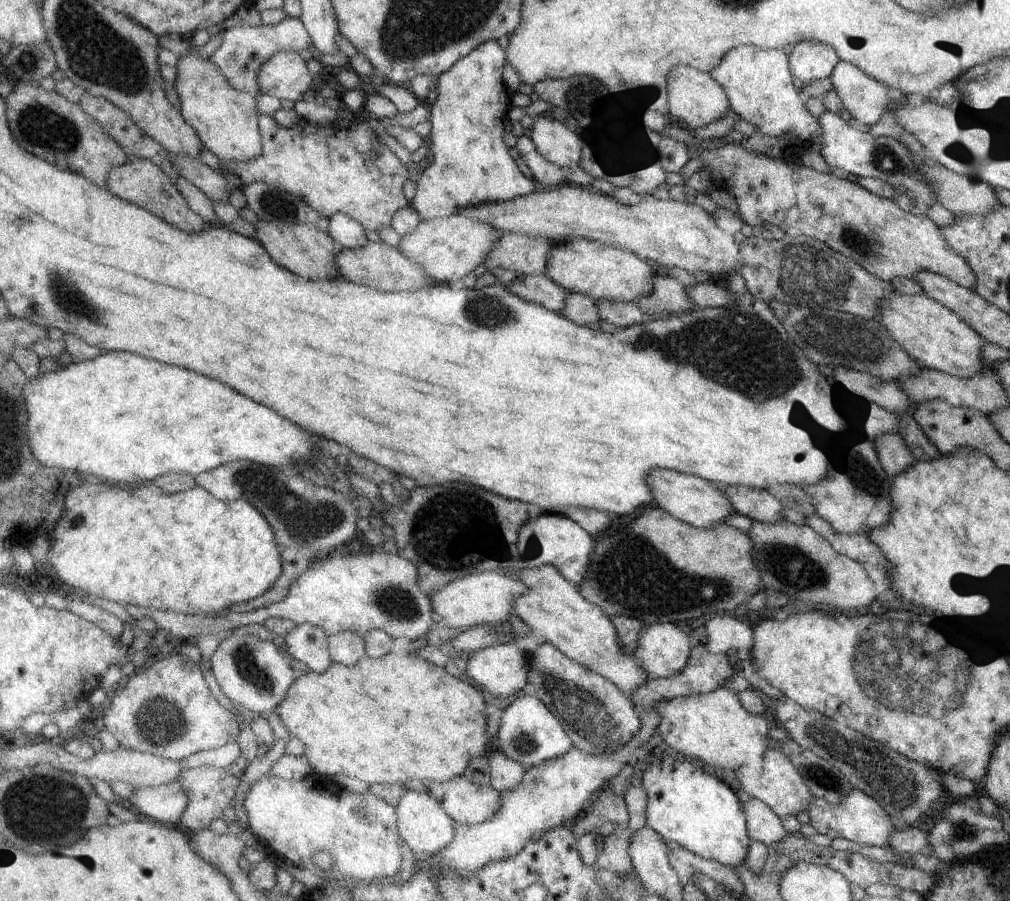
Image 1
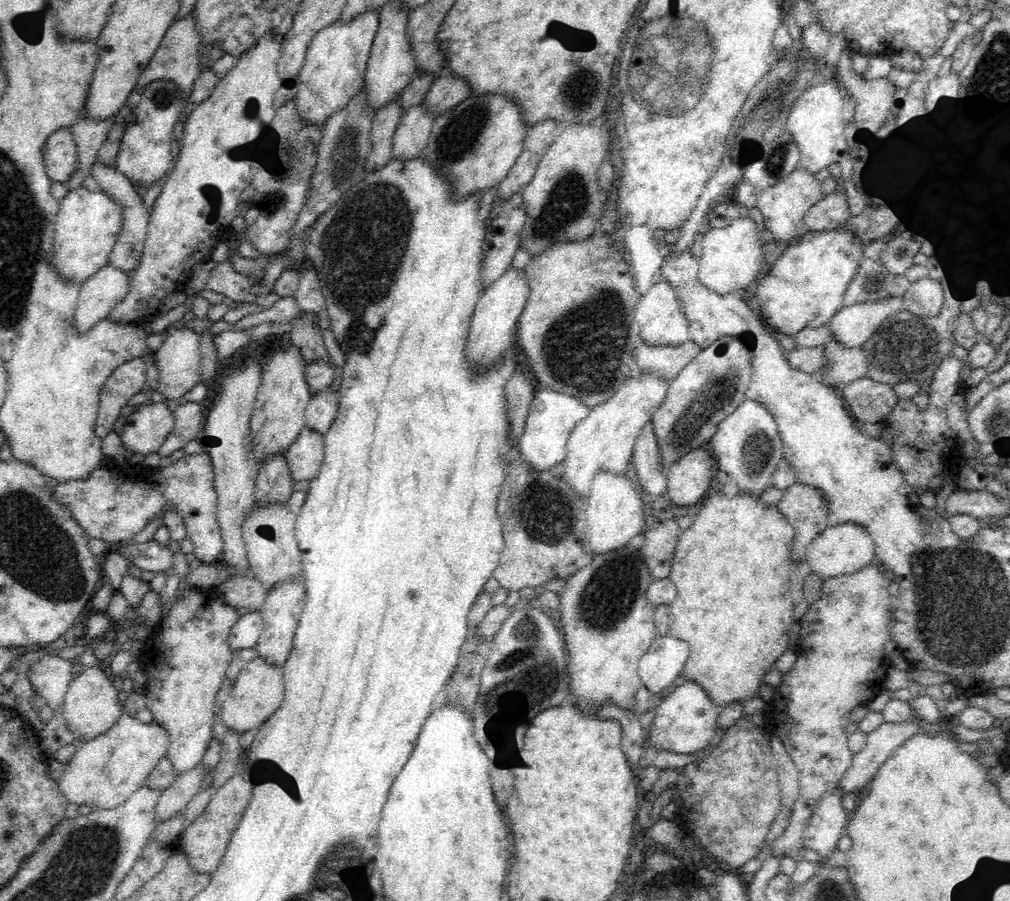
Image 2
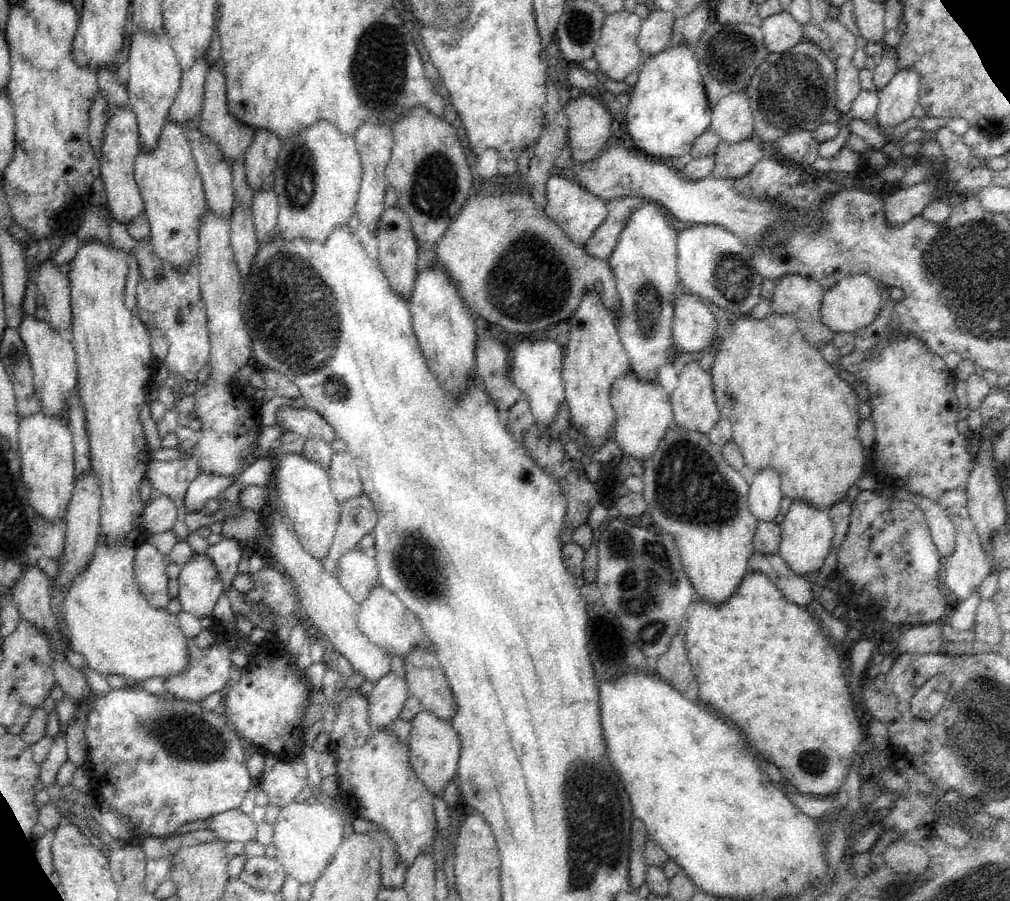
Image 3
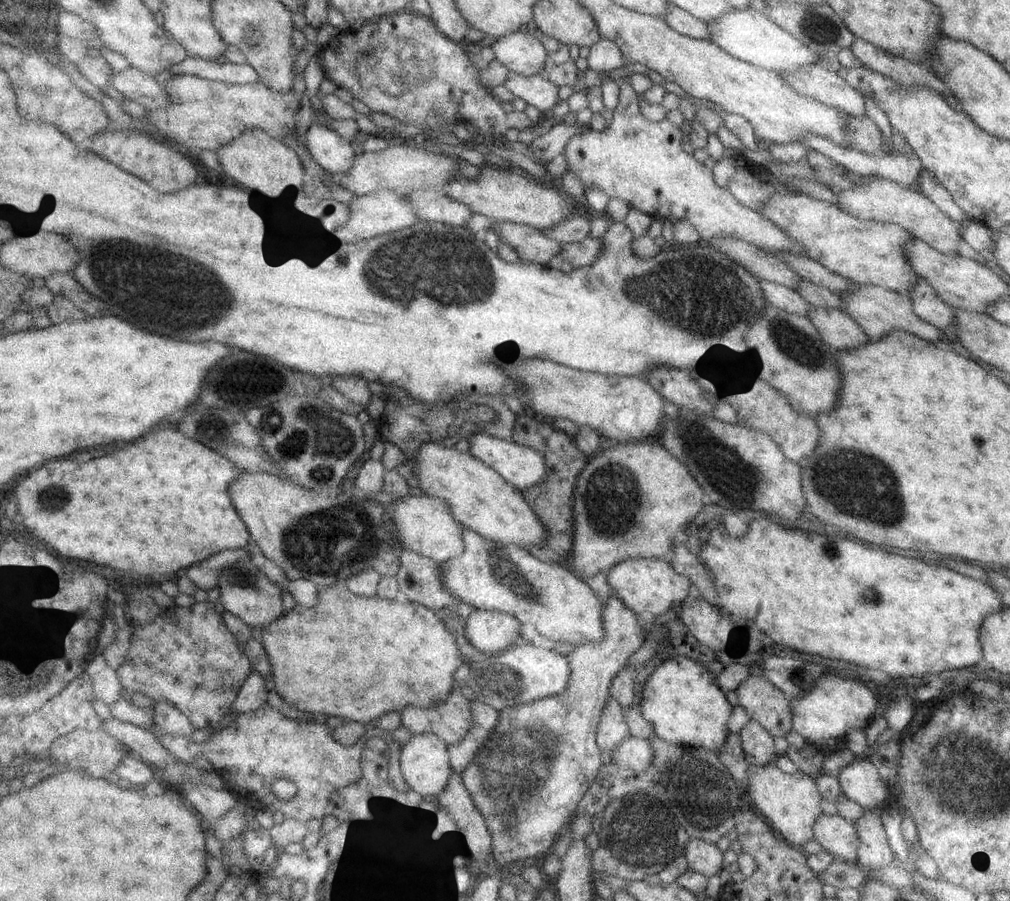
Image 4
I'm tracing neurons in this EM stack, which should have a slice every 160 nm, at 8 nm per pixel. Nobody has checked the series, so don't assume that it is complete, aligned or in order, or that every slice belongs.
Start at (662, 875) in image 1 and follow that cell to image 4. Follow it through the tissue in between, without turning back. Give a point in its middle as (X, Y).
(634, 753)

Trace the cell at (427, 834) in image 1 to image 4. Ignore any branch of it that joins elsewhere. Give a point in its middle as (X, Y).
(427, 761)

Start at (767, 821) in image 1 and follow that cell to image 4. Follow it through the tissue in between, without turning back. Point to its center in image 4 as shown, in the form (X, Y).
(758, 744)

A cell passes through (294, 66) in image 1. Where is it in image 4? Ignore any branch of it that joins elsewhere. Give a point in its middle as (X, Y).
(260, 27)

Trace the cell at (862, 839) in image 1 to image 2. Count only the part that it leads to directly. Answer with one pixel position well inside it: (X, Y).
(815, 122)

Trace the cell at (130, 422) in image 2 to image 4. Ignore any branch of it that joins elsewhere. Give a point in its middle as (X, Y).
(520, 53)

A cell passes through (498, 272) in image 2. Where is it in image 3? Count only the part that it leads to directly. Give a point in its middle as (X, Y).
(399, 255)

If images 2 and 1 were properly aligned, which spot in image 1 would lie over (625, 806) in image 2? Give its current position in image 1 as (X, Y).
(159, 601)

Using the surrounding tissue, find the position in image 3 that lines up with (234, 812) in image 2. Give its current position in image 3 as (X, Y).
(482, 843)

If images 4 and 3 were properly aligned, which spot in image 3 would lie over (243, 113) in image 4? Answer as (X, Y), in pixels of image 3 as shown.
(394, 812)

